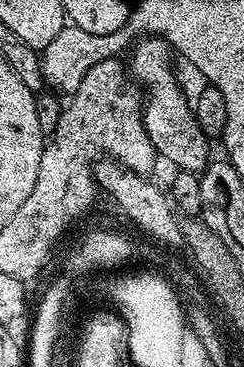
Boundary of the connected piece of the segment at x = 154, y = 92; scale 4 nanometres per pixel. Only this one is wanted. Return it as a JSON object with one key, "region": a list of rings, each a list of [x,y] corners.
{"region":[[[161,35],[143,36],[133,46],[129,57],[128,69],[133,80],[142,87],[150,85],[150,90],[147,88],[144,93],[142,122],[148,139],[152,139],[155,154],[161,160],[163,157],[168,164],[175,165],[173,167],[175,170],[201,174],[212,160],[212,154],[210,154],[212,141],[206,136],[206,132],[202,130],[200,123],[194,117],[191,98],[189,96],[186,98],[185,91],[177,85],[178,77],[174,74],[173,67],[170,66],[172,50],[169,41]]]}

